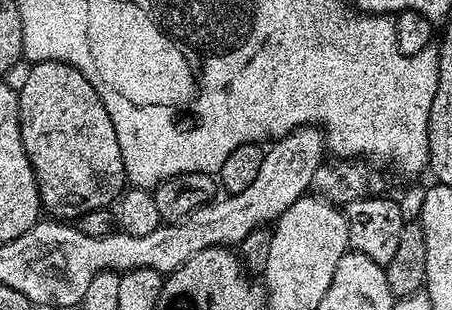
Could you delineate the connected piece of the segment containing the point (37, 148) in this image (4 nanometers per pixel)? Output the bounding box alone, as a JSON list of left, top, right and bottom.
[17,63,127,221]

